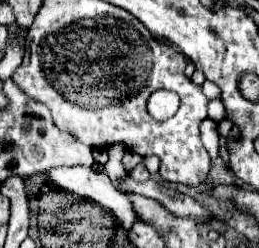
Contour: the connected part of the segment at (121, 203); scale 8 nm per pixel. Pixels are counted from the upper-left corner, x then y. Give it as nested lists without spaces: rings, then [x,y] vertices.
[[[52,167],[44,171],[44,175],[62,191],[68,191],[78,197],[86,197],[102,207],[108,207],[124,229],[130,229],[130,225],[138,219],[126,195],[122,195],[110,183],[104,171],[98,173],[88,167]]]

